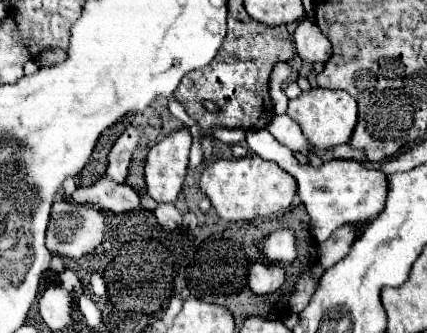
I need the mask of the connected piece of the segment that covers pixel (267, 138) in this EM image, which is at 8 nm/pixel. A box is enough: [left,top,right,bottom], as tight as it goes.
[246,129,386,241]

